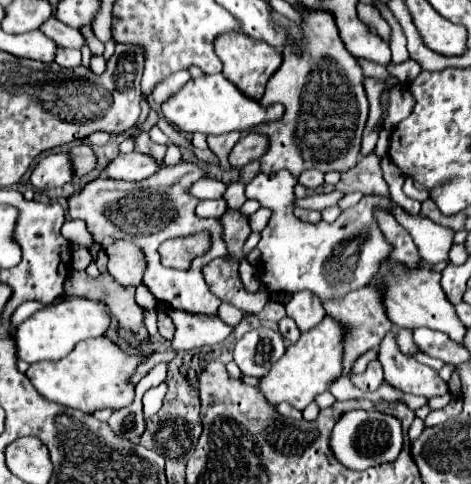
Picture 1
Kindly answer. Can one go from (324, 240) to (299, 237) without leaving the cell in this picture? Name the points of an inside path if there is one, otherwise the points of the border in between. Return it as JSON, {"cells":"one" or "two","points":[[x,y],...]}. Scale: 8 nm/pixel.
{"cells":"one","points":[[312,239]]}

